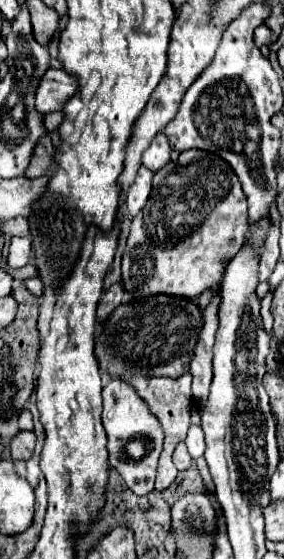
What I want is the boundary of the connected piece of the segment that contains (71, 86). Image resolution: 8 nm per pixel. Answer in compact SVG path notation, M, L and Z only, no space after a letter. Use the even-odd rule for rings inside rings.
M49 69L39 83L35 107L43 113L59 111L63 103L67 103L77 91L79 91L79 79L75 75L63 69Z

